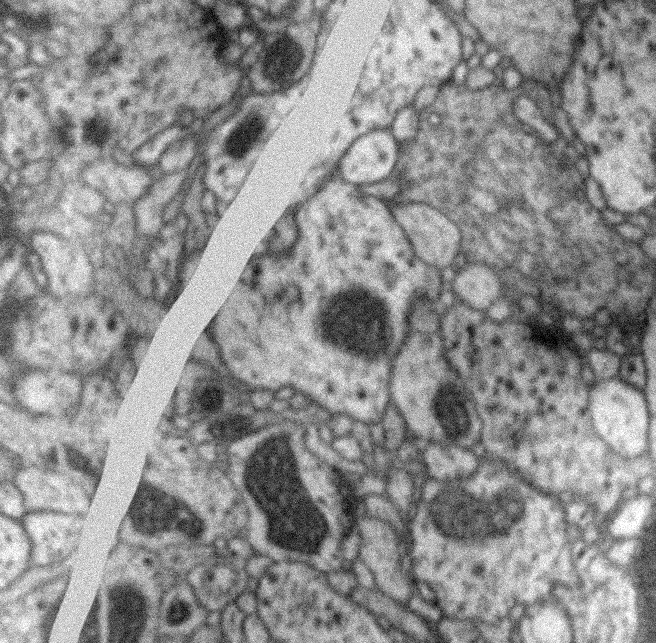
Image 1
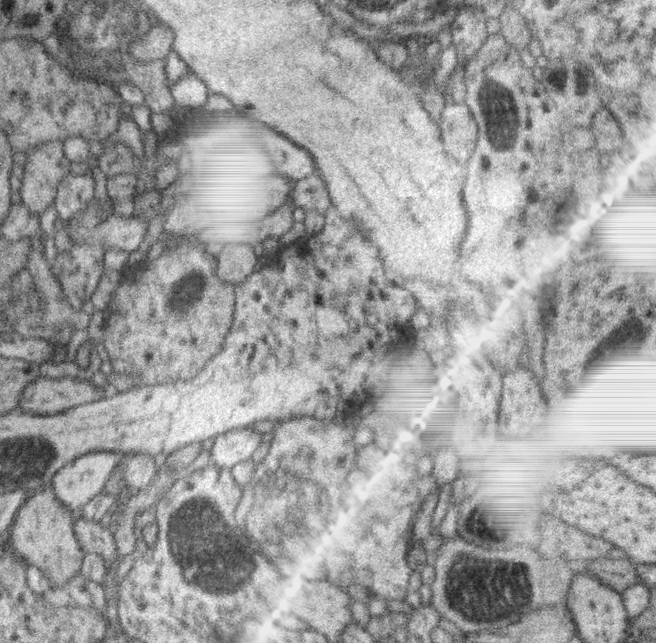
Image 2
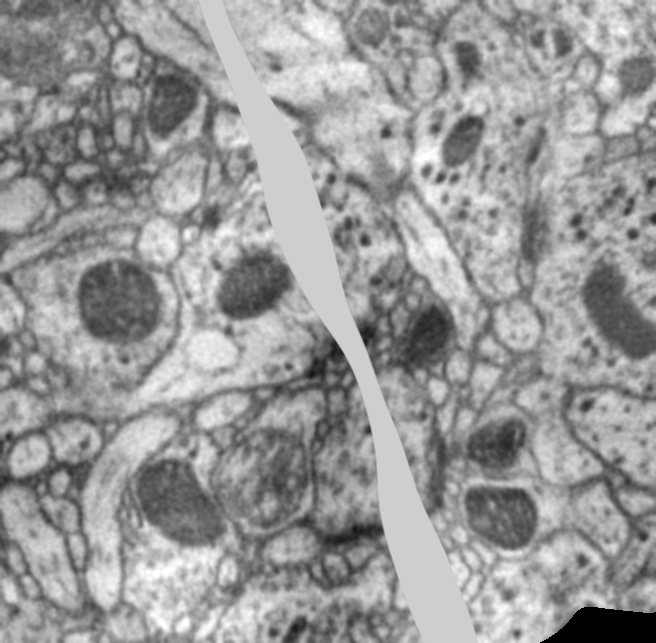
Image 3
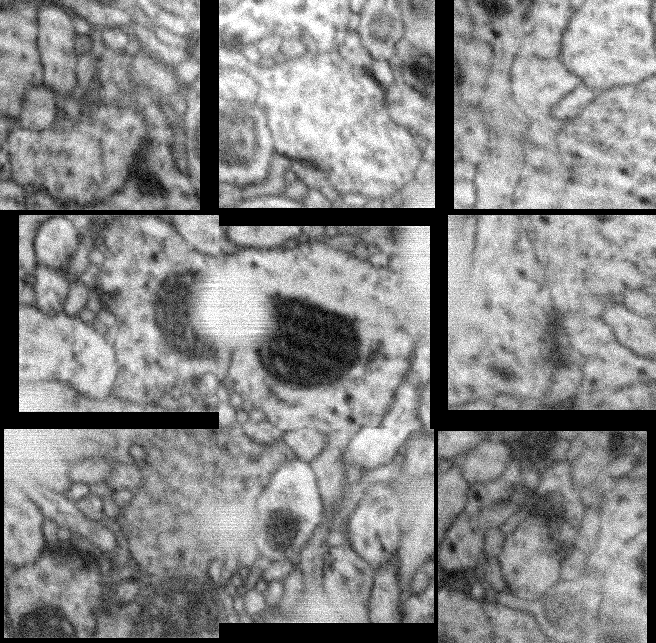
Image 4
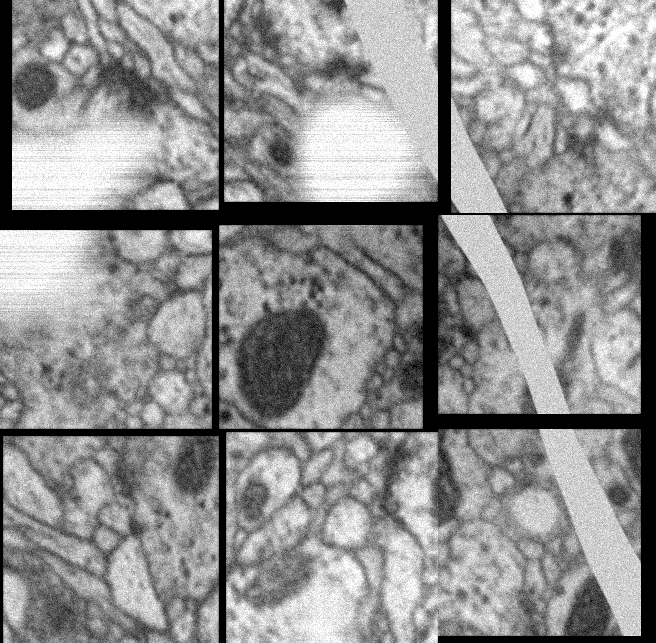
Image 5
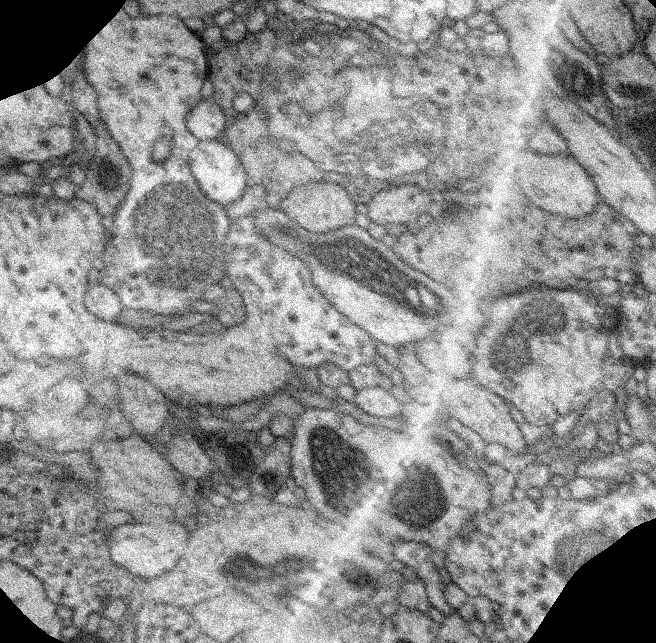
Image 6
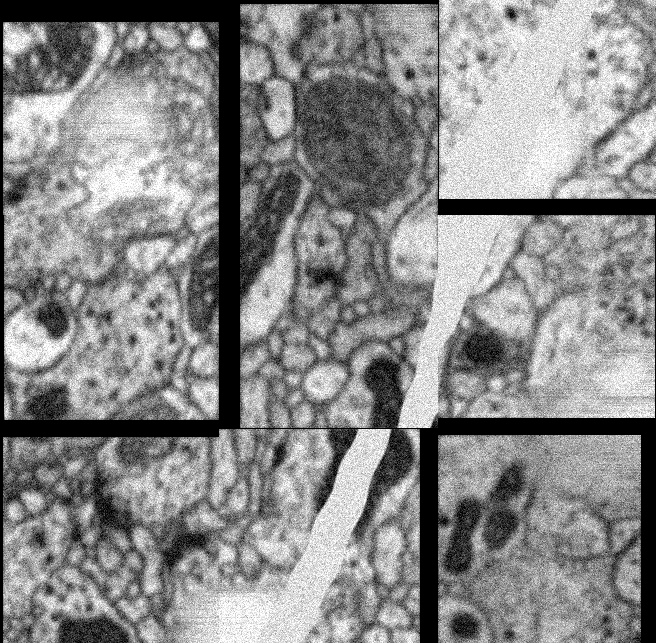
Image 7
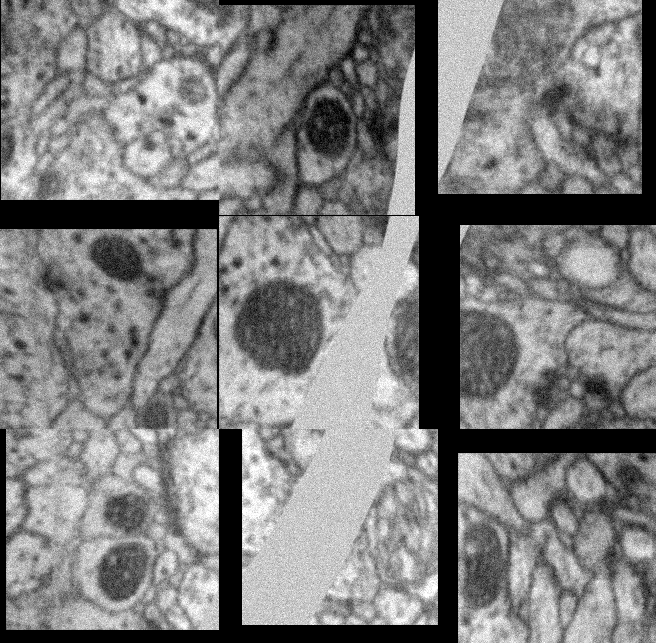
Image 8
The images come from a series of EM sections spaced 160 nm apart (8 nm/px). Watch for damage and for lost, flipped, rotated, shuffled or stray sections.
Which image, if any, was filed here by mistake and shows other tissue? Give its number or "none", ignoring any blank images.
none

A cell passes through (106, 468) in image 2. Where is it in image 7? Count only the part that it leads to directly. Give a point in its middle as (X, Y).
(36, 333)

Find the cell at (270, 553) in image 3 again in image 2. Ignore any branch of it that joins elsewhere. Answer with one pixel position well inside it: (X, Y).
(322, 607)

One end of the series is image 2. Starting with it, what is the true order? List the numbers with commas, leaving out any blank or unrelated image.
2, 3, 8, 4, 5, 1, 6, 7

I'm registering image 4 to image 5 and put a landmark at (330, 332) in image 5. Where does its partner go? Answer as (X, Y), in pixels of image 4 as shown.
(359, 328)

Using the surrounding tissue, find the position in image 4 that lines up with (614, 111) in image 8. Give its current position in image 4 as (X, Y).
(73, 563)

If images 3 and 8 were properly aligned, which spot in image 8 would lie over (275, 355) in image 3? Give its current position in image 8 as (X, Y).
(273, 404)

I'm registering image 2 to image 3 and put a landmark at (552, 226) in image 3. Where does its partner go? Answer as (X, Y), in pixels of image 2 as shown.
(561, 313)

